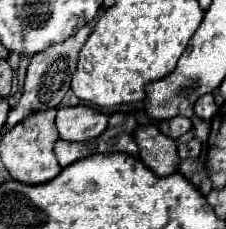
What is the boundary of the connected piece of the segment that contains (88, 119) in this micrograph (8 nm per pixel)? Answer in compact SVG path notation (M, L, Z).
M90 106L58 108L56 128L60 138L70 142L86 142L100 136L106 130L108 116Z

